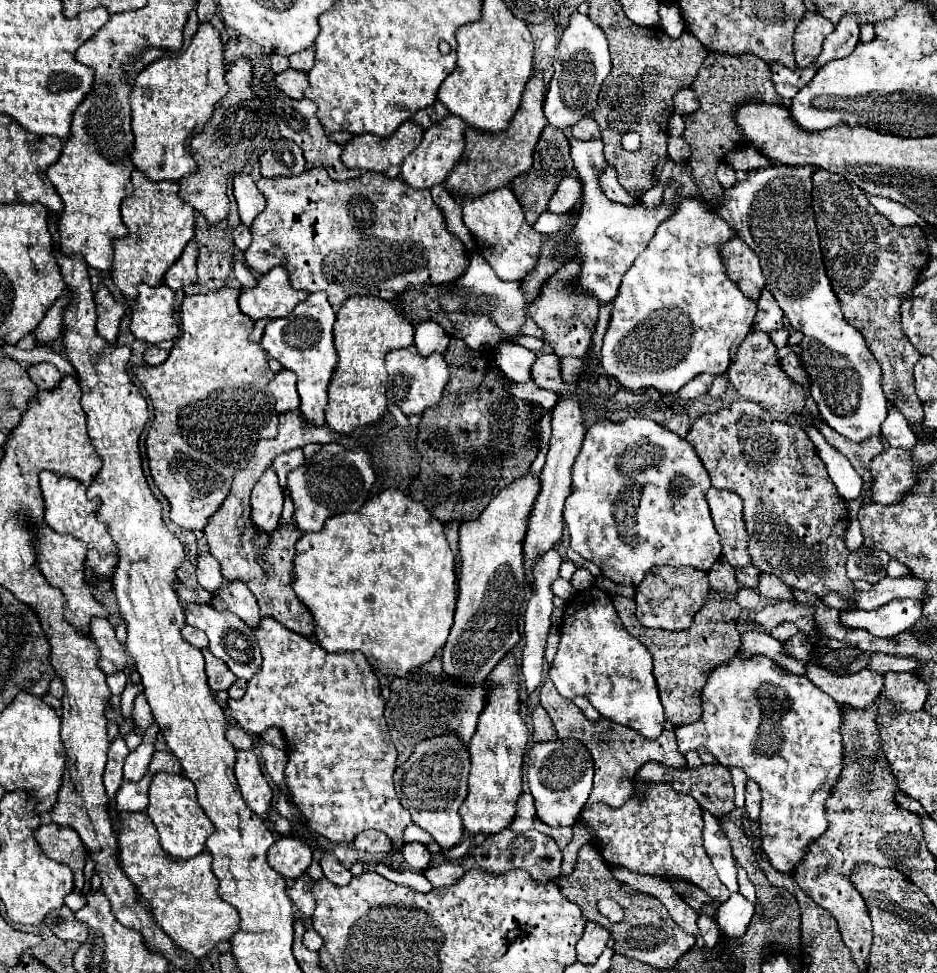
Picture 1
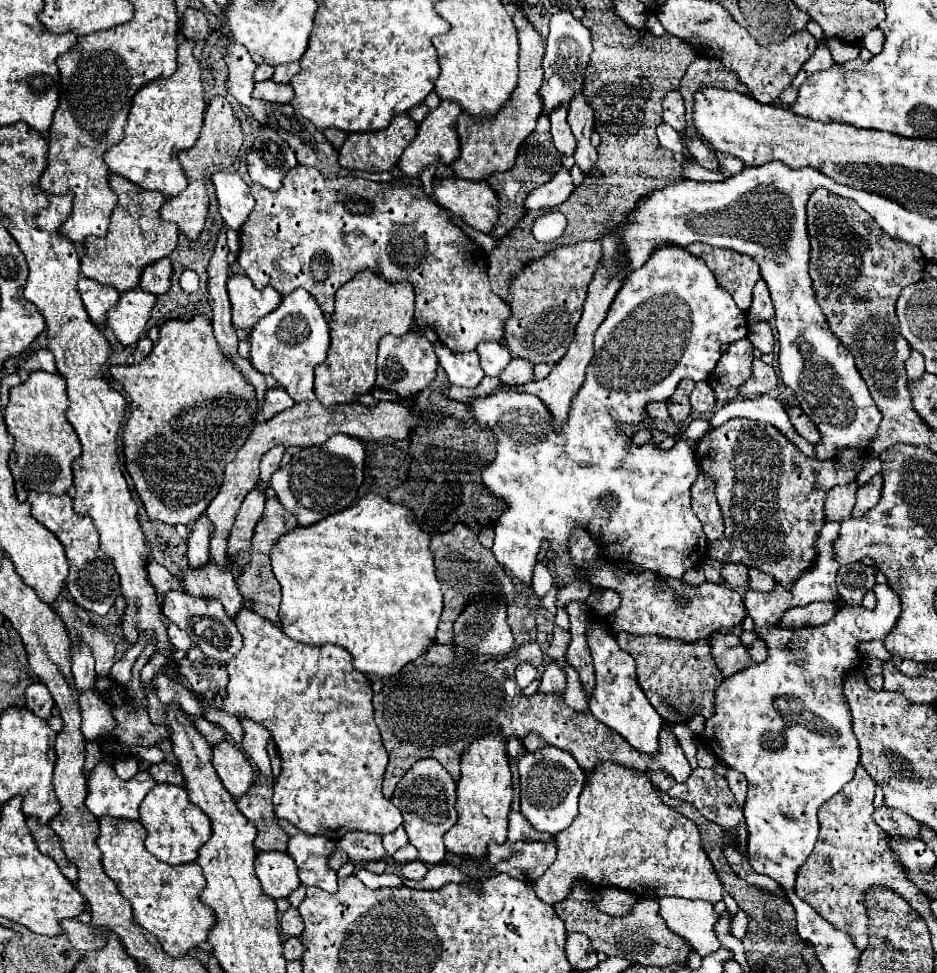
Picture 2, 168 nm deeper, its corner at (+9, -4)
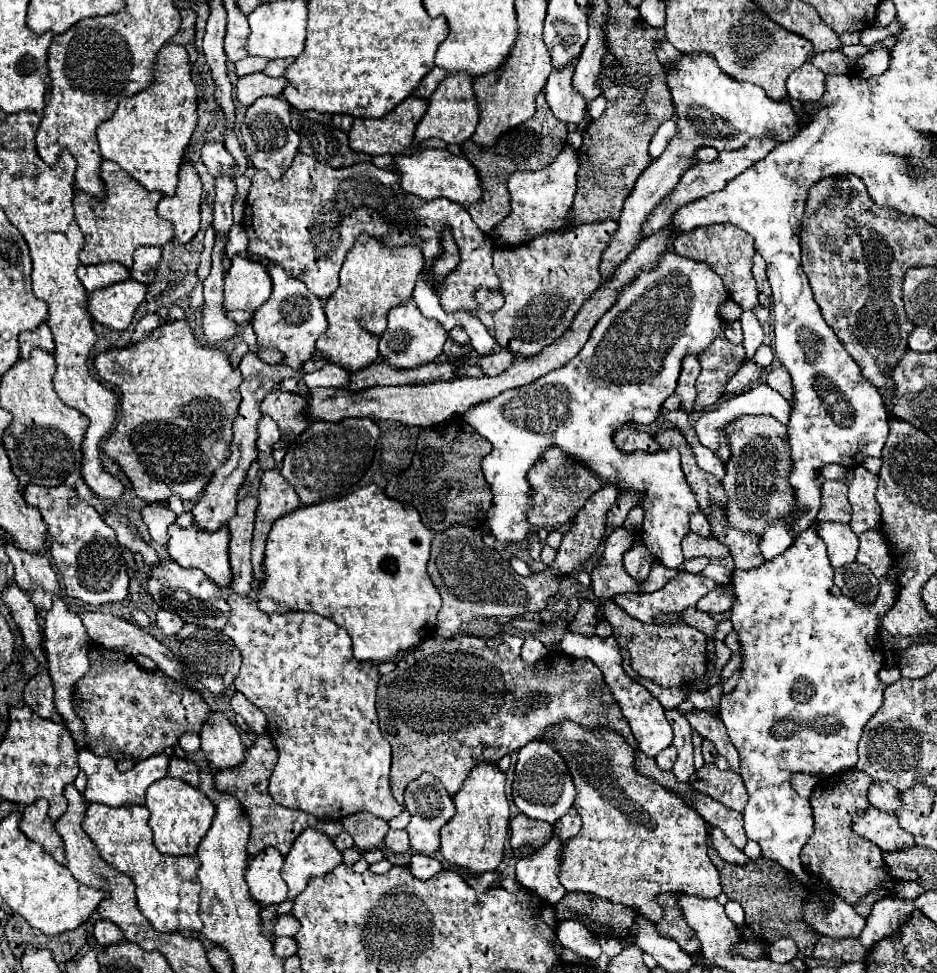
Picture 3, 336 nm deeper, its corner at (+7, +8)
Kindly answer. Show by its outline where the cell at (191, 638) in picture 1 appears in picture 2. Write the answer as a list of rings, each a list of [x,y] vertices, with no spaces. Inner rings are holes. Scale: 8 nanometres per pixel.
[[[169,624],[169,626],[167,626],[167,632],[169,632],[169,640],[171,640],[171,644],[173,644],[177,650],[185,652],[185,650],[193,648],[193,642],[191,642],[191,638],[187,636],[187,632],[183,632],[183,630],[177,628],[175,624]]]

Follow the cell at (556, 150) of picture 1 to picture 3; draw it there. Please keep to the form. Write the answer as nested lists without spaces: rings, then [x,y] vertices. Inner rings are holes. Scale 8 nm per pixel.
[[[539,92],[539,96],[535,98],[535,104],[537,104],[537,110],[535,110],[533,118],[507,130],[505,136],[499,136],[495,146],[491,146],[491,148],[479,146],[473,140],[467,140],[461,144],[465,158],[475,166],[477,176],[481,180],[483,202],[467,206],[467,212],[473,218],[473,222],[479,226],[479,230],[483,230],[483,232],[491,232],[491,228],[495,224],[499,224],[511,212],[507,178],[517,170],[541,170],[541,168],[545,168],[547,164],[551,164],[559,156],[559,152],[565,146],[567,126],[553,116],[543,92]]]

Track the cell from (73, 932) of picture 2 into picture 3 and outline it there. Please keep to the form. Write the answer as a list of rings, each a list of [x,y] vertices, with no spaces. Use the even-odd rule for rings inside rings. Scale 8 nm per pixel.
[[[97,920],[93,934],[95,934],[99,946],[107,946],[107,944],[113,944],[117,940],[123,940],[123,932],[111,920]]]

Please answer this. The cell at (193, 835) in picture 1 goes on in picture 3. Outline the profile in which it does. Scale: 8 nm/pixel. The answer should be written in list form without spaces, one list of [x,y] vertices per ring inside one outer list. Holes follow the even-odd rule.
[[[165,776],[153,782],[147,788],[145,798],[147,798],[145,806],[151,812],[149,826],[153,830],[155,848],[161,854],[169,854],[169,856],[193,856],[197,852],[199,842],[211,828],[211,822],[215,816],[213,802],[209,802],[209,798],[201,790],[171,776]]]

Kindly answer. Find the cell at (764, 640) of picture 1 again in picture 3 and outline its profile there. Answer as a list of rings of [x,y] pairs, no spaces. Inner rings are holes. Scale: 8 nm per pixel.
[[[685,608],[681,612],[681,618],[685,624],[701,630],[705,636],[715,636],[715,630],[717,630],[717,620],[713,620],[709,614],[703,614],[699,612],[697,608]]]

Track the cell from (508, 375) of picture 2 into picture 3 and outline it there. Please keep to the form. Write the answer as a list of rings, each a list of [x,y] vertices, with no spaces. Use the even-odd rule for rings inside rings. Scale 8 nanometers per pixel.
[[[503,348],[499,352],[491,352],[487,356],[479,356],[477,364],[479,364],[479,368],[483,370],[485,376],[497,376],[497,374],[505,372],[511,366],[513,360],[515,360],[515,356],[509,350]]]

